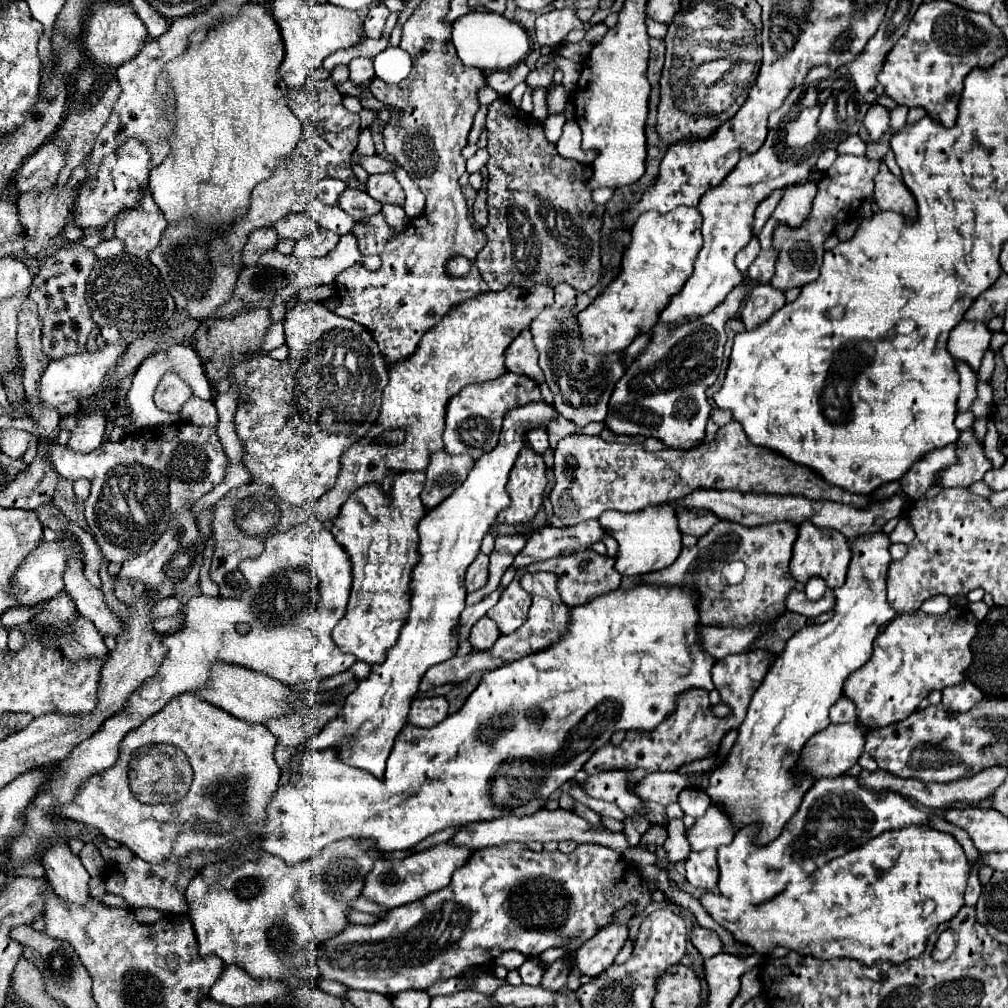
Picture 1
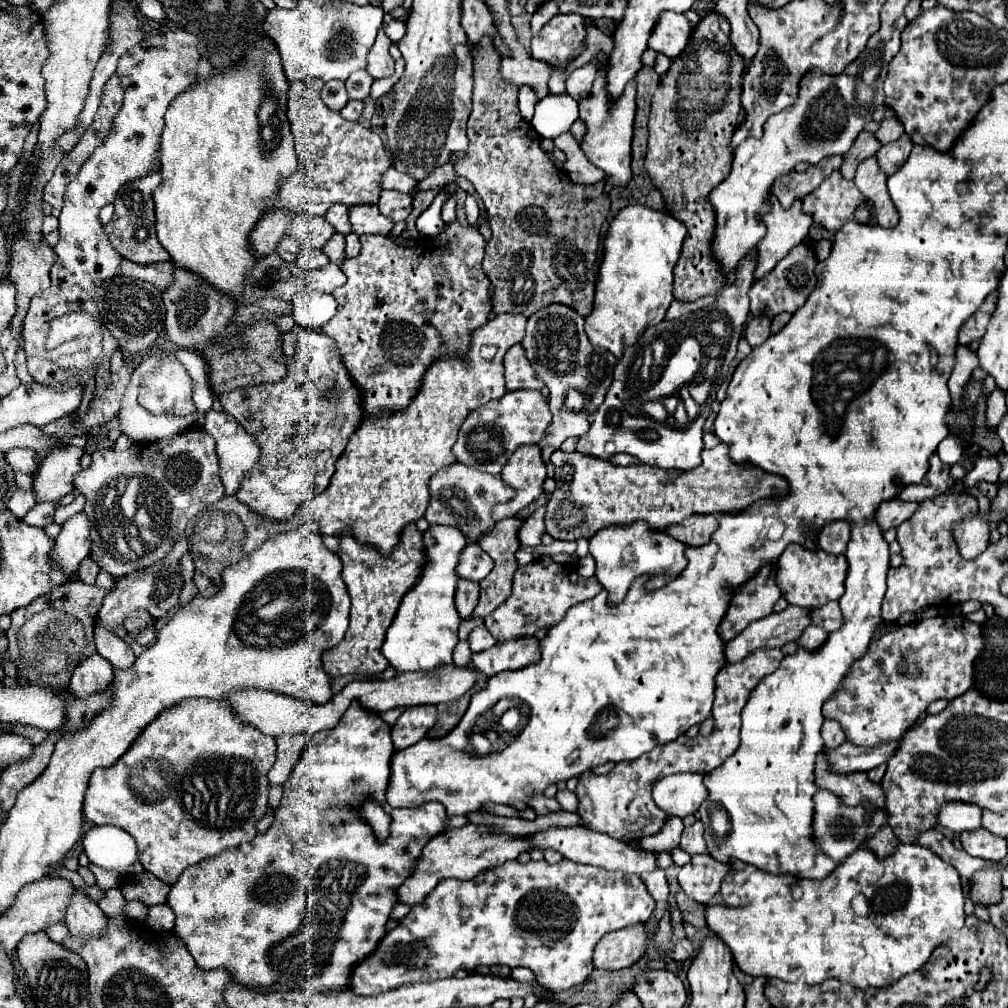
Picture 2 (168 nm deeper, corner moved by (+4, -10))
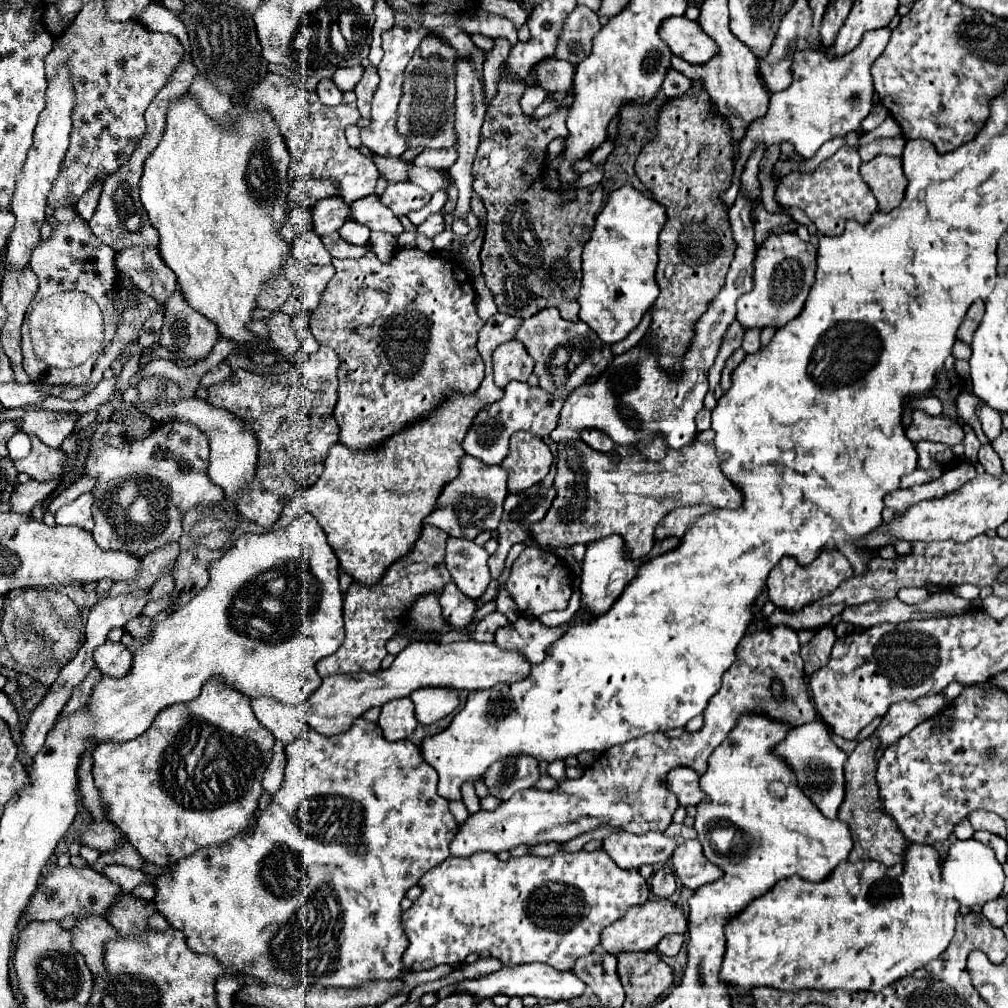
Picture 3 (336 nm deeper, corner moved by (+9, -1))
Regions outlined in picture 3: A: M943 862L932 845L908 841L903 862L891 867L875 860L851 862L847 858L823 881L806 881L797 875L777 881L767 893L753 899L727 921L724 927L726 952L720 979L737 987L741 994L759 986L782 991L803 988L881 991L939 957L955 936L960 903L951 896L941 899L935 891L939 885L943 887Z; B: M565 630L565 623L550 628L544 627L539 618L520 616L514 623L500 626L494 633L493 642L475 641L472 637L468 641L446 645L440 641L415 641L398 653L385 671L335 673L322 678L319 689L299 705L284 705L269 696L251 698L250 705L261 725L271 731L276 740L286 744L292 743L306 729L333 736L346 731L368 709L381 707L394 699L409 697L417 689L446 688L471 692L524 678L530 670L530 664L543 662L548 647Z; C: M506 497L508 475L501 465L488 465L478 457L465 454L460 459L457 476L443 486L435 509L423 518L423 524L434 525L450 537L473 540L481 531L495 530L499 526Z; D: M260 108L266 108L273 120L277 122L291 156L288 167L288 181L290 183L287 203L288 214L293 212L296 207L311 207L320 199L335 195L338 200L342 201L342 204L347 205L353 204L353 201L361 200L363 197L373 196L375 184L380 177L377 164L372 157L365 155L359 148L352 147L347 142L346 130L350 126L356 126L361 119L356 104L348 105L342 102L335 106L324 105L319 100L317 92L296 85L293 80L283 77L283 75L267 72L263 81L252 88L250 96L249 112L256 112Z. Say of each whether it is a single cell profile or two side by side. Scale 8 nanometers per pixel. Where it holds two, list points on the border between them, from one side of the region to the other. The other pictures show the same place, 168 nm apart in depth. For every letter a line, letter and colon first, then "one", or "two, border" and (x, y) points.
A: one
B: two, border (491, 642), (507, 651), (519, 651), (530, 663)
C: one
D: two, border (290, 184), (308, 178), (329, 179), (334, 184), (335, 194)

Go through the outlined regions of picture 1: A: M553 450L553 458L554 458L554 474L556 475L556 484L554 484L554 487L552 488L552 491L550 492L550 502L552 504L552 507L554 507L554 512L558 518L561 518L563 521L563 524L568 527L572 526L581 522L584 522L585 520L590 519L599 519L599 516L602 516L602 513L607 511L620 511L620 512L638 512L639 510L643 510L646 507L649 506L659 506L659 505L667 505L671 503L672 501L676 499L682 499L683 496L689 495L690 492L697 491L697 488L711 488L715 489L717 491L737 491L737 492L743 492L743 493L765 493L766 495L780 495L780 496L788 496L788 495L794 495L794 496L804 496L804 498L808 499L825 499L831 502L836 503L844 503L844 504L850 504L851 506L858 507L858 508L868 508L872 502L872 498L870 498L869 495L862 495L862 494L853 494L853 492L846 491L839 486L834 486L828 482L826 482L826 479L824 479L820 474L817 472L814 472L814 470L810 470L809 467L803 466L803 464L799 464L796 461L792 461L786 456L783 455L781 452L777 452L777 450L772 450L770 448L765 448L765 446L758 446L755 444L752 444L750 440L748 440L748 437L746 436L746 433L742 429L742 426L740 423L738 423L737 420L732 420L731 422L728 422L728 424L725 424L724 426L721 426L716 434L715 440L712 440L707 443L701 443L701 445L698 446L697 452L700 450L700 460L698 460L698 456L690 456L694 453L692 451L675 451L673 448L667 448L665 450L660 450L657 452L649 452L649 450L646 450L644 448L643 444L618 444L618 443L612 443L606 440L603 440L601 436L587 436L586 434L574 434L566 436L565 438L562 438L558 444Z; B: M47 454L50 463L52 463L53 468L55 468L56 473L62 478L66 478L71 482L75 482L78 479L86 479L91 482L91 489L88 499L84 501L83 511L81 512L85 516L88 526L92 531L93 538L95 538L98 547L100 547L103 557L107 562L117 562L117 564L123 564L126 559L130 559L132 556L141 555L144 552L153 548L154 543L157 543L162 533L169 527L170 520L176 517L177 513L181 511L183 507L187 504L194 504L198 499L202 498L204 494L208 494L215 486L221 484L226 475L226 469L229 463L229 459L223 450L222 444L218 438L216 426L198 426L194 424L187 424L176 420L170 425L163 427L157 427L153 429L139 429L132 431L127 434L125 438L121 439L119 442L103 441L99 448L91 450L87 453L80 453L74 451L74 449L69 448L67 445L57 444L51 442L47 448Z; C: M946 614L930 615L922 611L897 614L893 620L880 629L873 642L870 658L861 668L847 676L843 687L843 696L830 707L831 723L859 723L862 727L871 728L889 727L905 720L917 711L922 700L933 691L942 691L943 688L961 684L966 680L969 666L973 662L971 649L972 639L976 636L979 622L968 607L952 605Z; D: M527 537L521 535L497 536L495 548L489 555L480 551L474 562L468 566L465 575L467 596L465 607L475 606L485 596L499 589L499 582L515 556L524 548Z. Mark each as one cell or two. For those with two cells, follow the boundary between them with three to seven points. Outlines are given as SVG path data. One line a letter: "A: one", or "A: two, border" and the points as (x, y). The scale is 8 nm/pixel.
A: one
B: one
C: two, border (843, 695), (849, 697), (854, 702), (859, 722)
D: two, border (489, 555), (488, 578), (485, 584), (467, 593)

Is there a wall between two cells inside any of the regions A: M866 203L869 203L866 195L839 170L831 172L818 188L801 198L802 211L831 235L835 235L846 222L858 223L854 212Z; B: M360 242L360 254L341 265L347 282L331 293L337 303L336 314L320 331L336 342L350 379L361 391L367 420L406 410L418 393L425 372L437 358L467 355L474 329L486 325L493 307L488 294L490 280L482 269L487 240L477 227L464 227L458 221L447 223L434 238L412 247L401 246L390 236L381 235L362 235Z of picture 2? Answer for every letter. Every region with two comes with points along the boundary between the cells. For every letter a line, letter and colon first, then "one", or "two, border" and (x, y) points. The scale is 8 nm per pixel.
A: one
B: one

